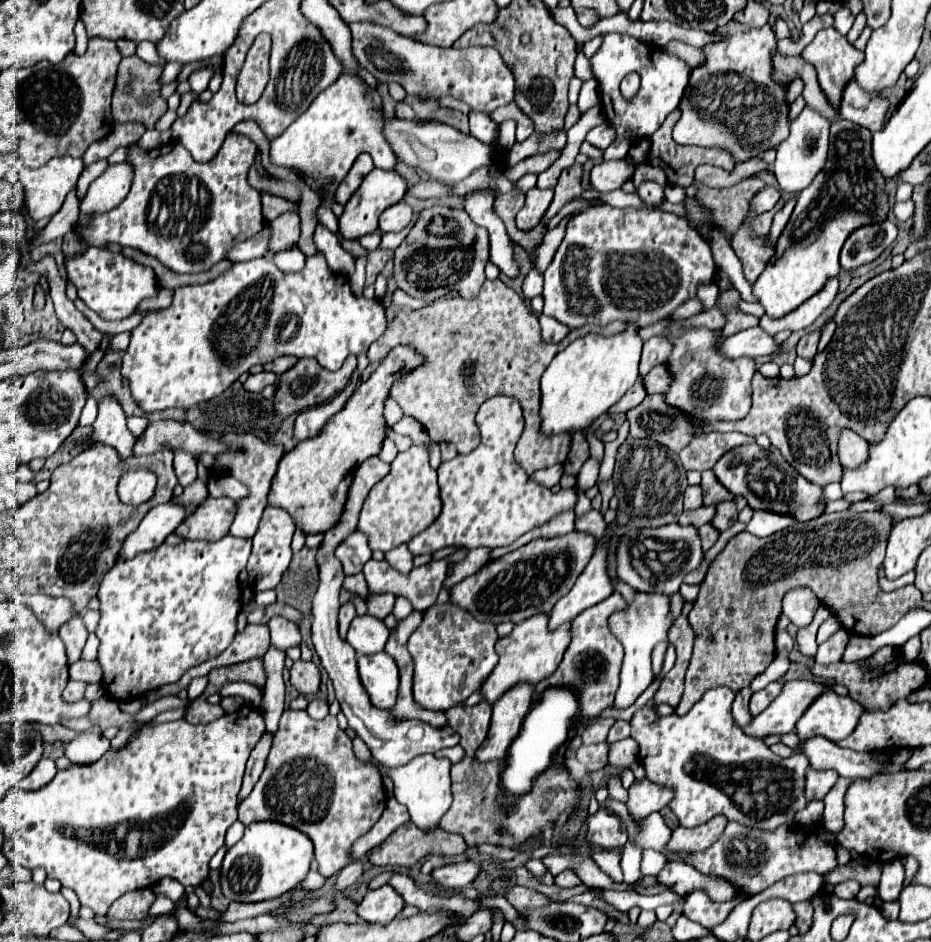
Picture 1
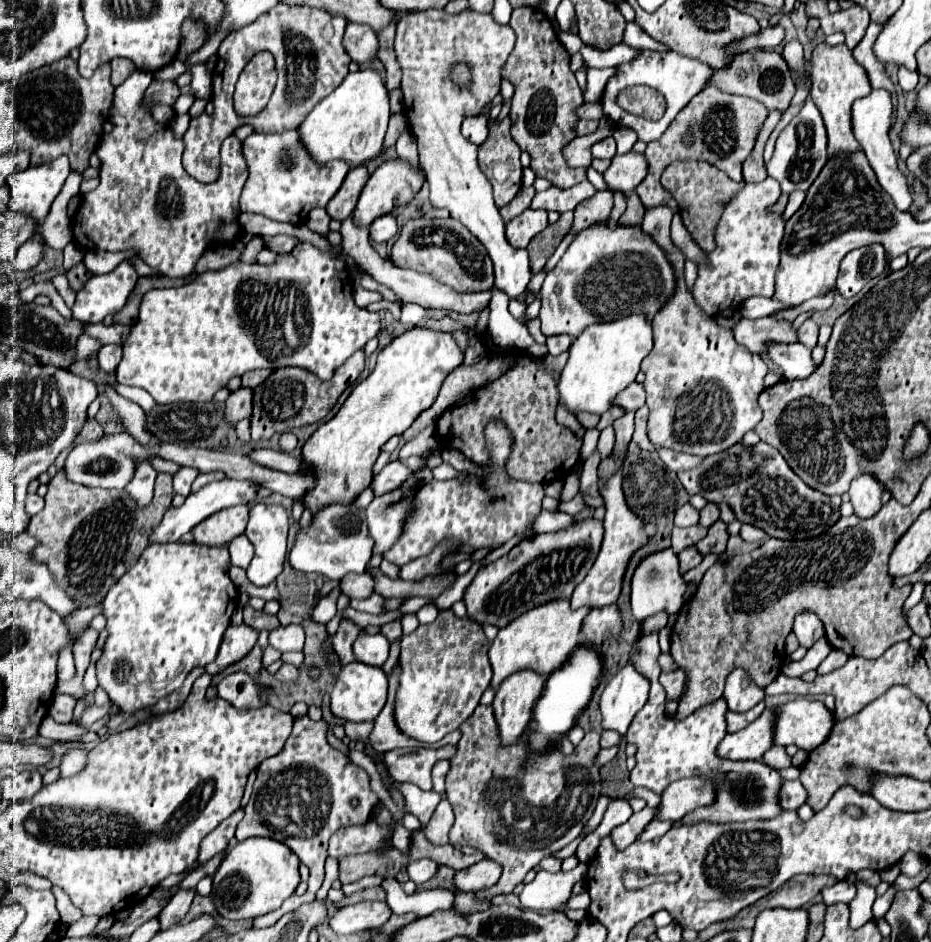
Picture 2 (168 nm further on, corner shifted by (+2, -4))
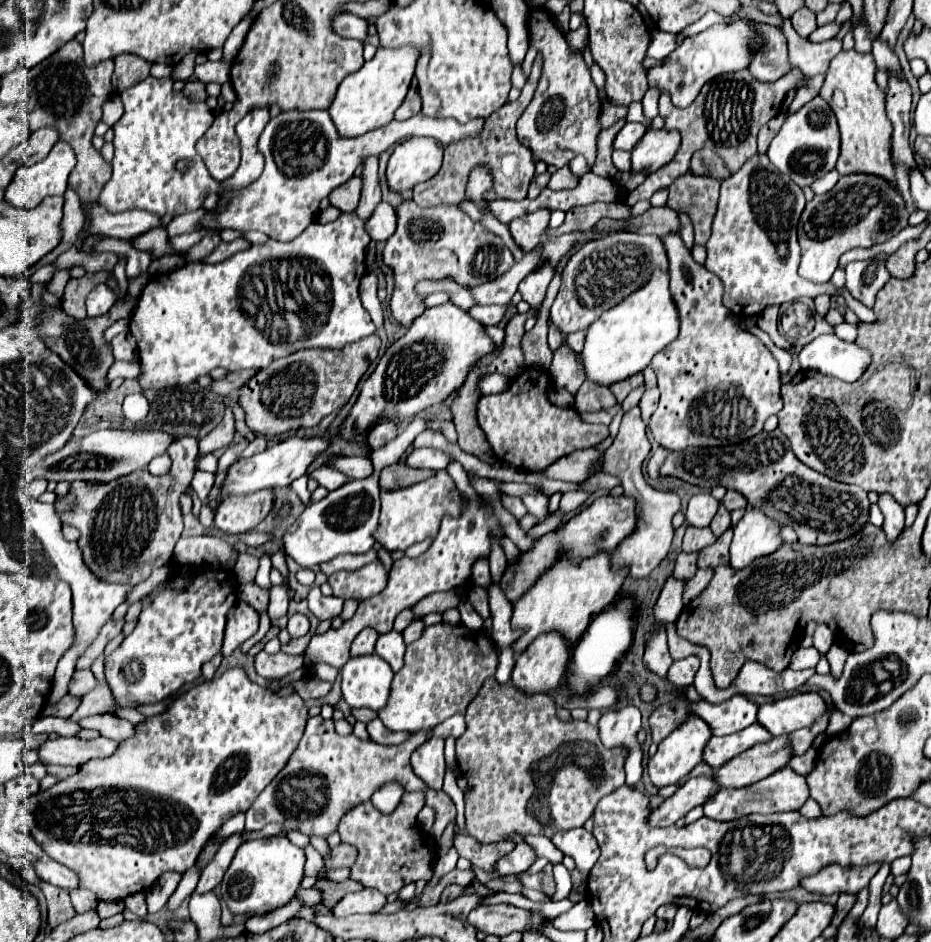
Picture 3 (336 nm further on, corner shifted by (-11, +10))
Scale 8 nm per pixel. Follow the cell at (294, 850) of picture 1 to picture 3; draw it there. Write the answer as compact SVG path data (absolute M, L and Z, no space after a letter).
M284 834L274 838L258 838L244 842L220 884L222 900L232 914L272 912L290 902L304 878L304 850L294 846Z

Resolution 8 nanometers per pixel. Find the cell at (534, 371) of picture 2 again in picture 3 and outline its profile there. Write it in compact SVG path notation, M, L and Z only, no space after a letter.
M528 368L506 392L480 398L478 424L498 460L526 472L542 472L562 456L568 456L578 448L594 448L608 438L608 426L586 424L574 408L556 408L550 404L546 396L548 384L548 372Z

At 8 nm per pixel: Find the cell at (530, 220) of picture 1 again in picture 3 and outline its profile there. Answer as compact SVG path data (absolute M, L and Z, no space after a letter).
M538 210L536 214L526 214L524 218L512 220L508 228L510 228L512 240L516 242L516 246L522 252L528 252L532 250L532 246L536 246L540 236L546 232L548 222L550 222L548 210Z

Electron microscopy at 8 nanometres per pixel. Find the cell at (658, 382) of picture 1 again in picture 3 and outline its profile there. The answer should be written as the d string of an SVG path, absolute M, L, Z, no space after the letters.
M634 374L632 378L626 378L626 380L622 380L622 382L614 382L614 384L610 384L608 388L610 388L612 394L616 396L616 400L622 404L624 398L626 398L636 386L640 386L640 382L644 382L644 376L642 376L642 374Z

